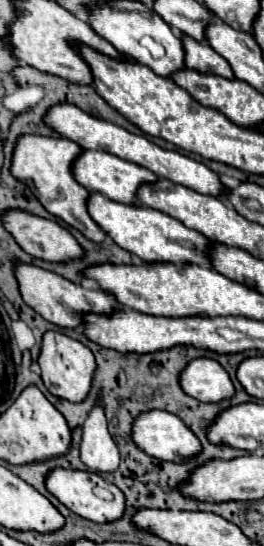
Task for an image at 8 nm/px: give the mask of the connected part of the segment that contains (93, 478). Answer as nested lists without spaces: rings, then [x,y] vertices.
[[[56,467],[48,471],[46,475],[46,489],[60,501],[64,503],[72,513],[94,521],[94,523],[106,523],[122,517],[124,511],[124,493],[114,487],[110,481],[104,481],[98,473],[94,471],[80,471],[80,469],[62,469]]]

